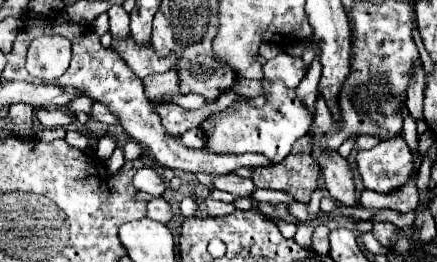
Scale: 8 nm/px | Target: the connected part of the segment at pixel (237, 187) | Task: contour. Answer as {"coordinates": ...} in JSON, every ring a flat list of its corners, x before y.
{"coordinates":[[229,174,229,176,215,176,215,188,217,190,225,190,229,194,233,194,235,198,251,198,253,192,257,190,253,180,249,178,239,178,237,174]]}

